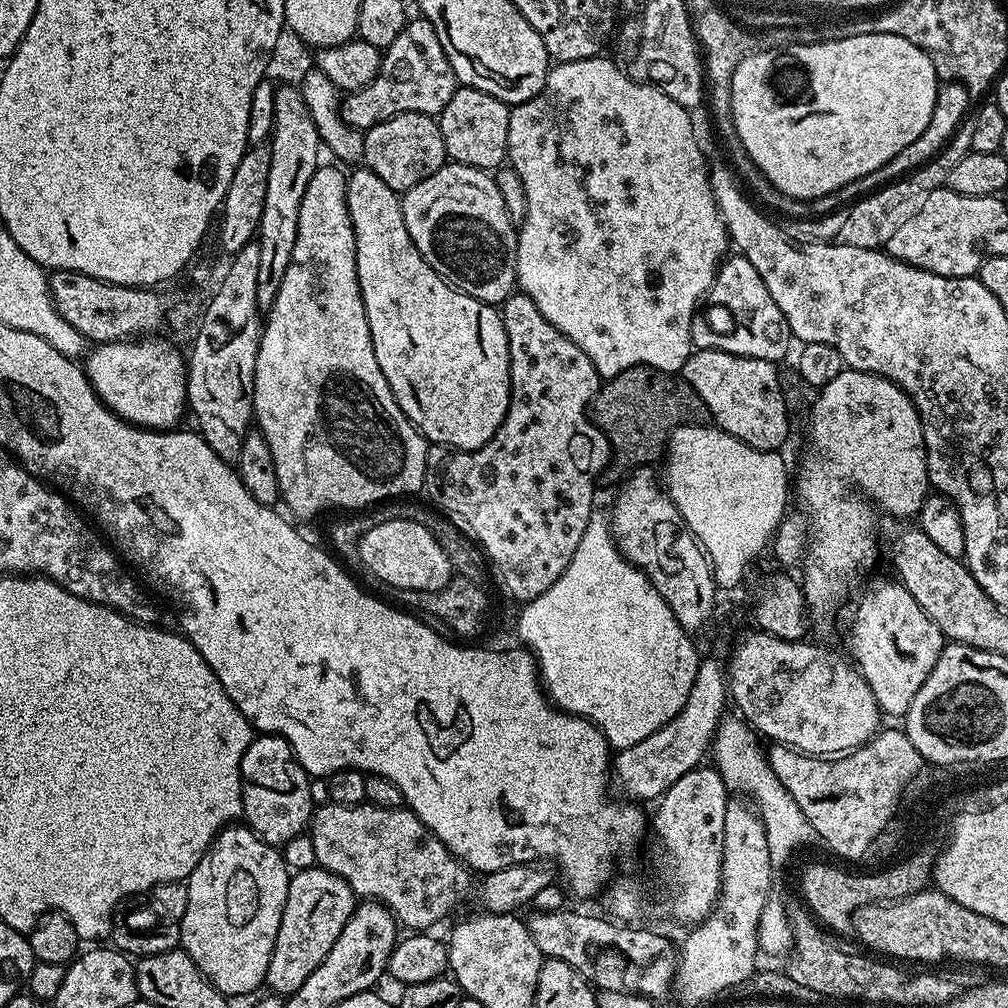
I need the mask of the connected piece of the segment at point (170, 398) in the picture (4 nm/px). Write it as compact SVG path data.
M160 338L97 344L87 353L82 367L100 401L114 414L140 428L172 430L186 412L188 366L185 353L180 353L168 340L156 339Z

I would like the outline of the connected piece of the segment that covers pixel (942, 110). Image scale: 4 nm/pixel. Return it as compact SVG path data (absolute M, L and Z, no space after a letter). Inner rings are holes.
M952 81L941 83L936 90L934 109L930 116L930 122L926 124L922 134L909 146L906 146L905 150L900 150L885 166L879 167L878 170L872 171L870 174L864 175L854 182L847 183L844 187L839 187L838 190L831 191L830 194L826 194L827 204L832 208L832 211L841 211L850 203L868 195L869 192L875 192L877 188L881 188L887 183L899 179L909 172L915 171L921 165L928 163L952 139L953 133L956 132L961 121L967 115L966 110L970 102L972 102L972 95L968 88Z

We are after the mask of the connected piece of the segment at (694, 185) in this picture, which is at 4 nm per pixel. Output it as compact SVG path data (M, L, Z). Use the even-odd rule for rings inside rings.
M598 55L565 64L553 63L549 67L544 89L510 111L507 163L518 174L518 178L522 178L522 186L526 189L526 214L516 234L516 283L519 291L525 292L534 306L542 310L542 318L546 318L550 326L562 330L562 334L566 334L566 338L570 338L570 342L578 345L582 354L594 362L596 373L601 378L617 376L635 364L679 373L694 351L692 315L695 312L697 315L698 305L712 289L716 269L729 251L728 231L712 193L710 166L704 162L704 152L696 141L696 132L688 117L691 116L689 109L678 106L674 98L670 98L655 84L640 78L631 80L614 61L604 59L603 55Z

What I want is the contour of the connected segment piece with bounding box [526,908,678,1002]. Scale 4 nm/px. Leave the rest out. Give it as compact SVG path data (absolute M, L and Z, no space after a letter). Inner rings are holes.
M570 908L559 912L535 911L531 915L527 917L526 923L540 952L547 959L564 961L574 966L595 987L635 992L656 1002L668 992L671 993L678 952L666 937L652 930L636 928L638 926L620 925L605 917L602 919L580 914ZM621 958L625 966L622 970L618 966L610 968L613 961L618 962Z

